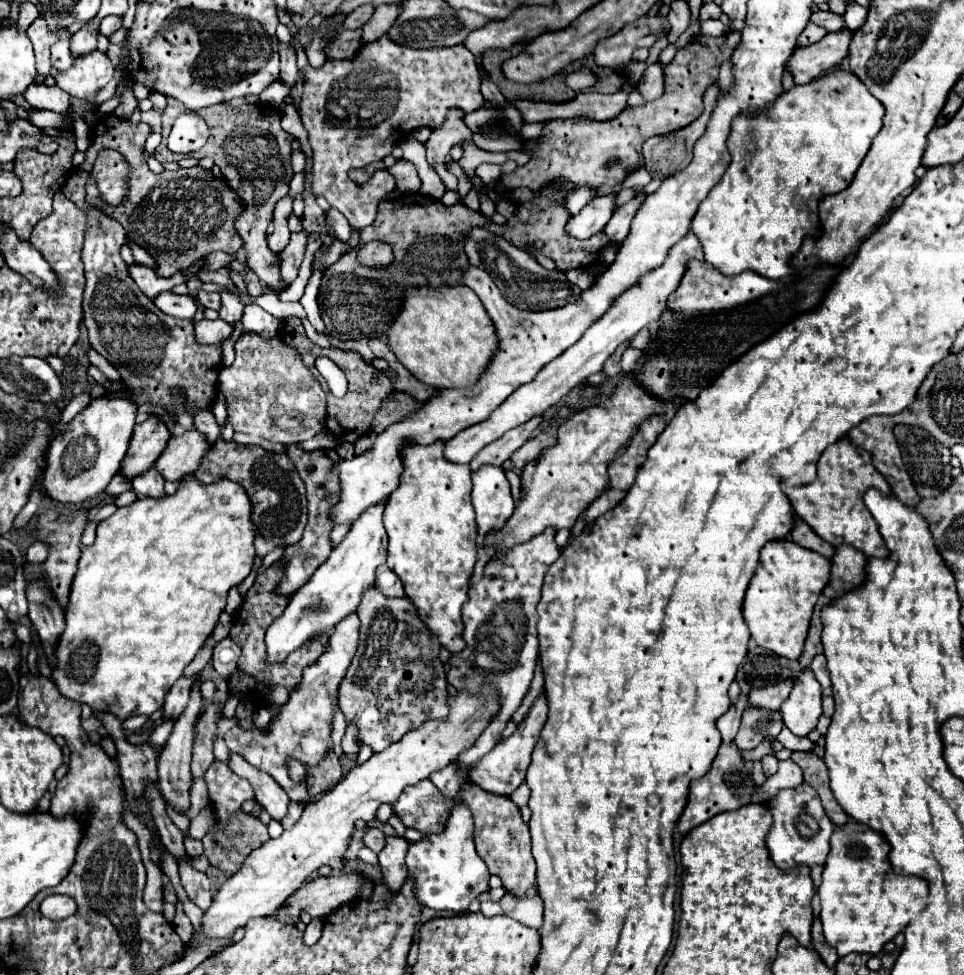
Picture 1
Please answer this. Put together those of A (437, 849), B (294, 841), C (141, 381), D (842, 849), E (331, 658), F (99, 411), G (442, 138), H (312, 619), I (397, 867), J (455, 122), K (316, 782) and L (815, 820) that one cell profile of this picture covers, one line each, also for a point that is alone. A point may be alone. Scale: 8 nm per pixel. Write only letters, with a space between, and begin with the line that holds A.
A
B
C
D
E
F
G J
H
I
K
L

